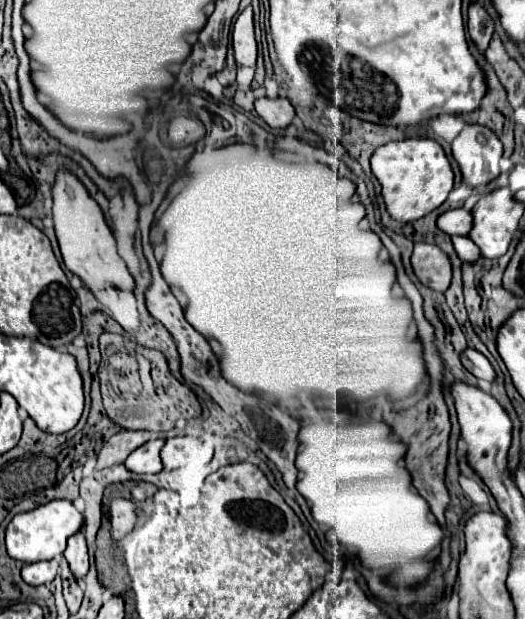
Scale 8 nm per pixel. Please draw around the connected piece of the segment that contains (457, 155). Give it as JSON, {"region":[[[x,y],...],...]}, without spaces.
{"region":[[[468,124],[452,140],[452,156],[460,166],[464,182],[472,194],[476,194],[500,174],[498,162],[502,158],[502,142],[492,130]]]}

